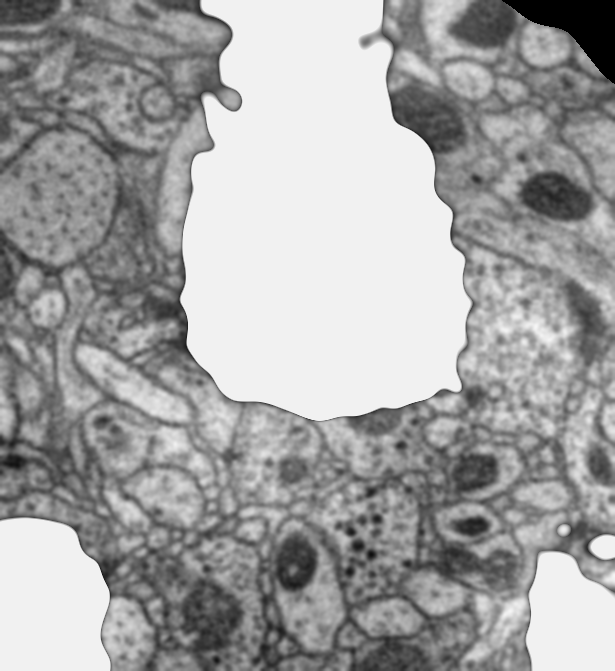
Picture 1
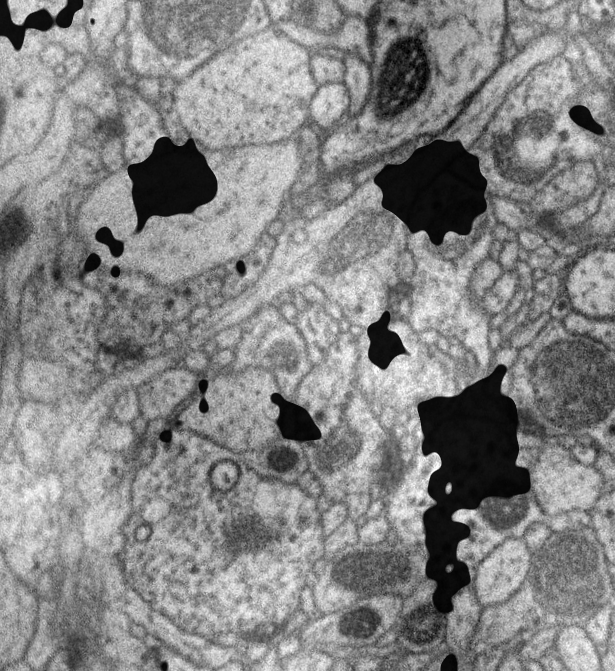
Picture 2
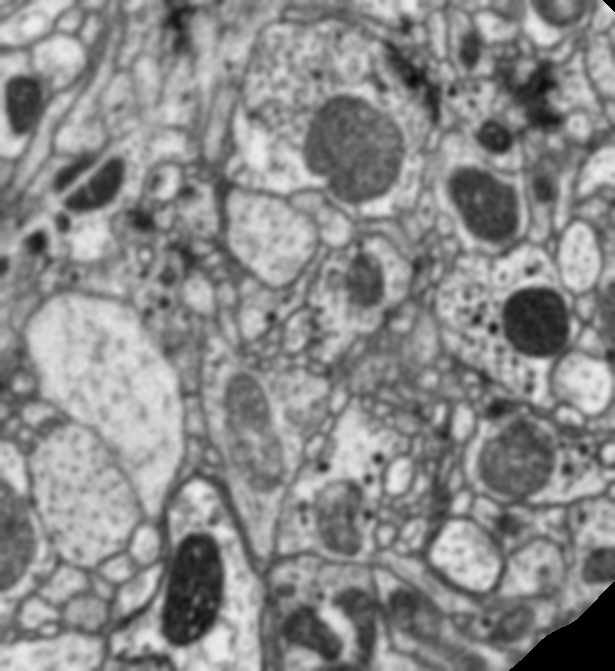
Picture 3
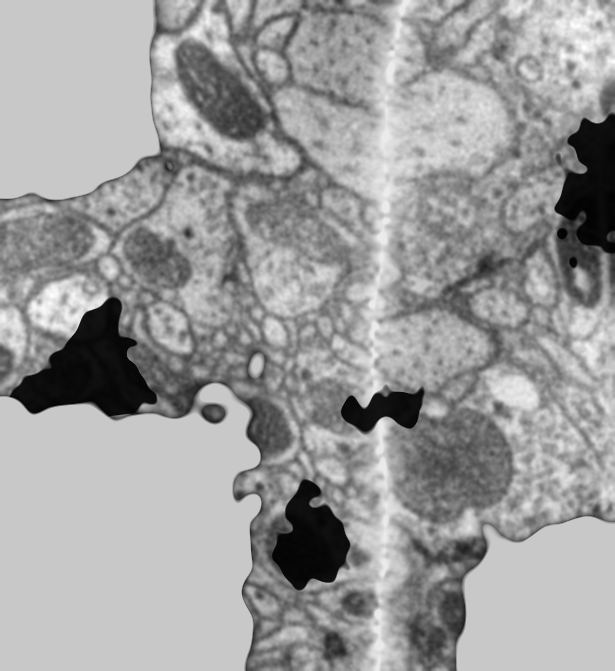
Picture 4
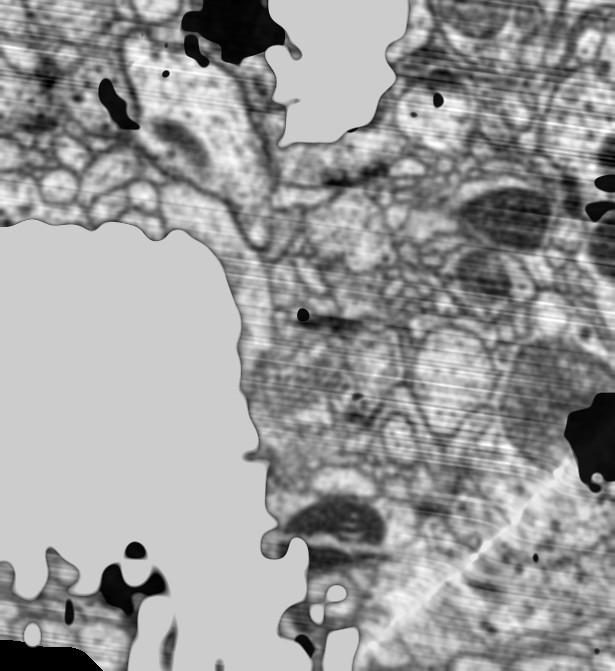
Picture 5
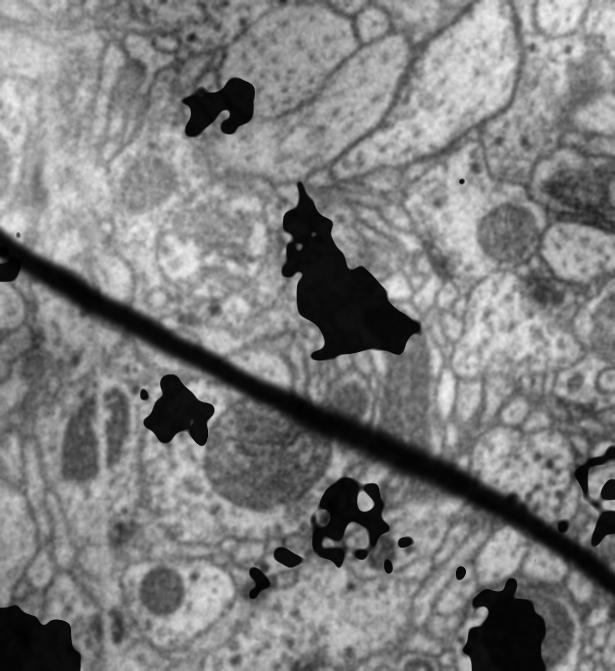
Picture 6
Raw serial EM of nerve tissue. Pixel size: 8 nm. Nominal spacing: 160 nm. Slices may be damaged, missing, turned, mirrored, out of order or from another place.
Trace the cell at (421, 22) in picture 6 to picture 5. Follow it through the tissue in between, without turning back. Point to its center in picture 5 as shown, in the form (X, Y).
(115, 169)

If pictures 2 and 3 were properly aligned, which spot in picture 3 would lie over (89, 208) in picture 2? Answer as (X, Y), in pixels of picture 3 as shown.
(21, 304)

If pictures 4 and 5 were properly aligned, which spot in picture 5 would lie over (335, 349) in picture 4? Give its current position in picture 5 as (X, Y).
(431, 283)

